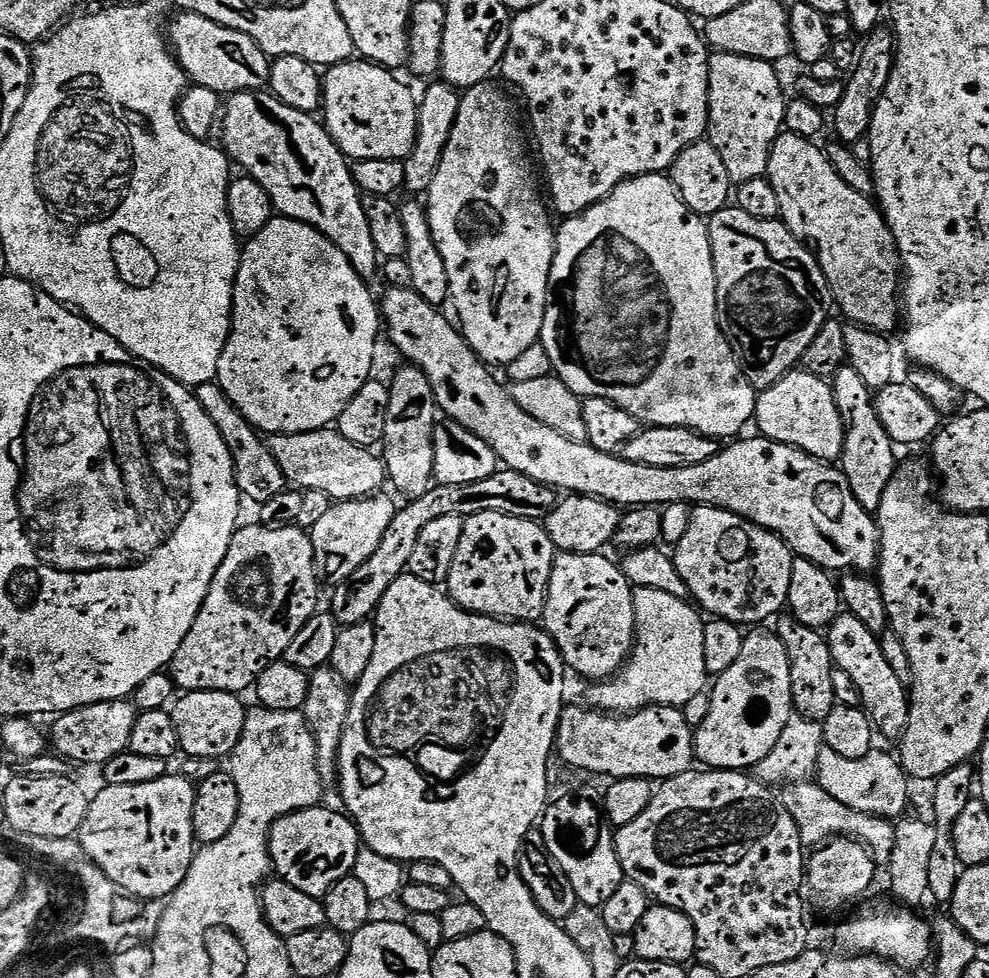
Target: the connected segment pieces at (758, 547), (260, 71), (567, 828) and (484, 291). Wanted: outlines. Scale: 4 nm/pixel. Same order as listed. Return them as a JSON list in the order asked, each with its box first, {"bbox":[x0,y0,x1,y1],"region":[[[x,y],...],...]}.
[{"bbox":[674,507,794,626],"region":[[[693,507],[690,524],[686,526],[680,541],[674,545],[674,559],[678,574],[688,587],[689,597],[695,607],[709,617],[728,620],[737,626],[760,626],[763,620],[771,621],[787,609],[790,570],[794,559],[792,549],[773,532],[743,520],[738,514],[721,508]]]},{"bbox":[170,11,272,94],"region":[[[181,11],[179,15],[172,24],[170,47],[193,85],[221,94],[259,92],[269,87],[272,60],[249,36],[193,12]]]},{"bbox":[538,796,626,908],"region":[[[588,796],[555,797],[545,808],[538,831],[544,835],[554,862],[566,870],[577,901],[585,908],[603,908],[626,877],[618,862],[613,829],[606,823],[597,801],[595,804]]]},{"bbox":[426,82,556,364],"region":[[[492,82],[469,88],[461,95],[454,130],[447,139],[438,174],[434,174],[434,182],[426,193],[426,207],[431,233],[449,275],[449,299],[460,318],[458,324],[465,340],[486,364],[512,364],[523,351],[539,343],[548,301],[549,272],[556,252],[556,232],[550,226],[552,216],[547,203],[538,194],[516,110]]]}]

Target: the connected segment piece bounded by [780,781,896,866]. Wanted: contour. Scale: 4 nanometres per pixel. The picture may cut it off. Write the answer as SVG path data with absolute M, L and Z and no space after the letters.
M804 781L802 783L787 784L781 789L780 801L783 808L794 820L798 828L799 840L806 848L816 848L835 838L847 838L860 841L872 853L877 865L884 866L894 850L895 825L883 816L862 814L860 811L850 810L843 806L822 790L819 783Z

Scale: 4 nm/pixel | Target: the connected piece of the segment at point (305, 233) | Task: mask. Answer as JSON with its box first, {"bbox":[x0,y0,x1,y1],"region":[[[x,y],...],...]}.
{"bbox":[216,215,382,436],"region":[[[277,215],[258,234],[254,234],[243,245],[240,254],[240,265],[236,275],[236,285],[232,295],[232,329],[228,335],[226,346],[222,350],[222,358],[218,362],[216,380],[220,389],[234,402],[234,406],[242,413],[253,428],[264,434],[283,434],[289,436],[295,432],[313,432],[319,428],[335,425],[340,419],[342,410],[346,410],[346,402],[362,390],[362,386],[373,375],[372,363],[376,360],[376,339],[382,336],[382,313],[378,307],[378,300],[373,289],[364,283],[363,278],[356,273],[354,266],[314,226],[303,224],[297,220],[290,220],[287,216]]]}

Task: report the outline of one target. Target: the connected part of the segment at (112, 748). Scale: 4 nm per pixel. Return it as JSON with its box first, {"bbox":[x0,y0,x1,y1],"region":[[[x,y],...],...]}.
{"bbox":[50,700,138,764],"region":[[[107,700],[106,702],[98,702],[91,704],[85,708],[76,708],[73,712],[62,712],[55,717],[56,725],[53,726],[52,732],[50,728],[50,744],[52,744],[57,753],[65,761],[77,760],[80,764],[103,764],[110,758],[114,758],[118,754],[128,751],[128,743],[130,742],[130,730],[134,730],[134,722],[136,721],[138,712],[128,700]]]}

